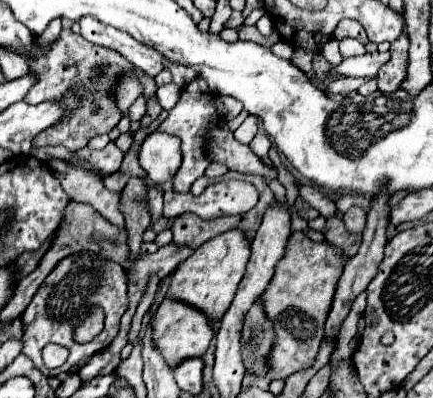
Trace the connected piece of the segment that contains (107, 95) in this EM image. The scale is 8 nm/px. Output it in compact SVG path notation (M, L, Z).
M62 29L58 39L50 45L50 49L40 51L38 37L34 37L34 45L30 51L18 49L16 53L28 57L30 73L36 77L36 85L30 89L24 101L31 105L37 105L44 101L58 101L66 91L78 93L78 109L72 109L62 117L62 121L54 123L50 129L42 131L38 137L34 137L34 147L44 145L64 145L68 149L82 149L88 145L88 141L100 133L112 131L118 121L122 119L122 111L116 107L116 101L112 93L116 91L116 85L120 77L126 71L132 71L134 65L124 59L114 49L106 49L100 45L92 45L84 37L72 33L70 29Z

